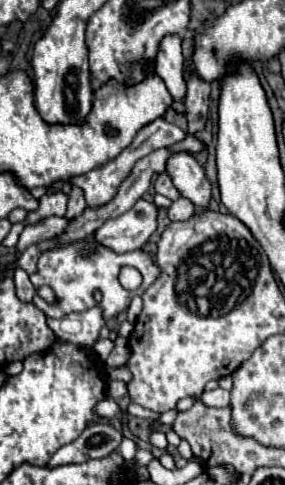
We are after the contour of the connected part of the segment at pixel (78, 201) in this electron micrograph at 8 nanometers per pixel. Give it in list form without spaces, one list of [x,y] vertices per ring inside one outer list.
[[[72,185],[65,217],[69,220],[75,219],[80,213],[82,213],[82,211],[84,211],[84,209],[86,209],[86,201],[84,201],[82,189],[78,189],[78,187]]]

